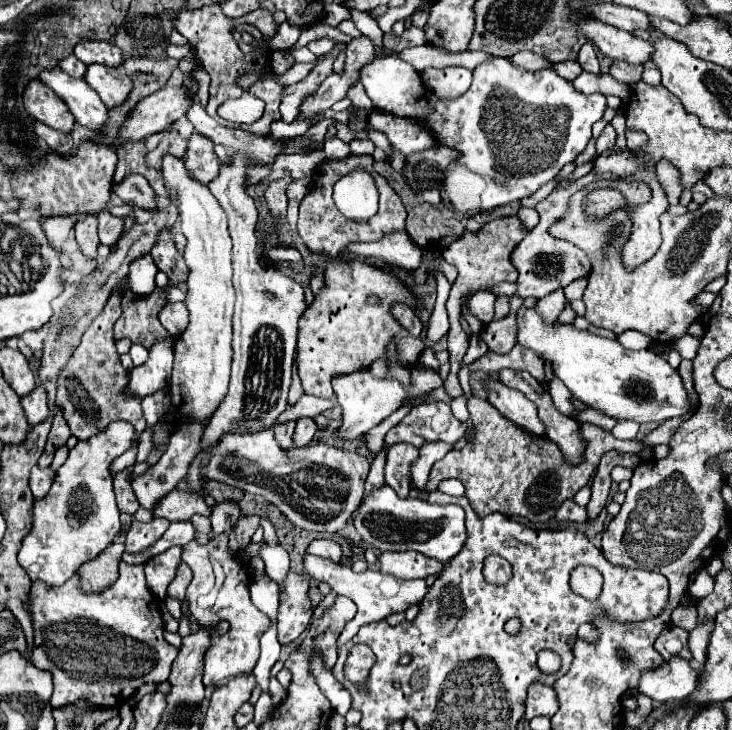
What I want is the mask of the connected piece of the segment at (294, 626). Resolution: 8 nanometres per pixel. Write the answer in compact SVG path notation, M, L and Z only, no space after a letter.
M290 571L286 589L280 595L278 609L278 637L280 643L296 641L310 625L312 605L308 599L308 581Z

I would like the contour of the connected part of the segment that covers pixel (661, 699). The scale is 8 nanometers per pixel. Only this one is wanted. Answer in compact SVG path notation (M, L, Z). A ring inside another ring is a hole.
M672 657L668 663L642 675L638 693L652 697L658 703L684 701L698 685L698 671L688 659Z

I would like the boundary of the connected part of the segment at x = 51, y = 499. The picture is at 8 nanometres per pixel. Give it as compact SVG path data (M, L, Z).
M114 421L104 431L96 433L94 437L90 437L86 441L78 441L76 447L70 449L70 455L68 455L66 463L58 469L56 481L50 487L48 495L44 499L34 501L32 531L28 533L28 537L24 537L22 549L18 553L18 561L26 569L26 573L30 575L32 581L40 579L46 585L64 585L66 579L72 577L72 573L82 563L98 557L112 543L112 539L120 531L120 519L118 519L120 511L114 501L112 475L110 475L108 467L116 457L120 457L124 451L128 451L132 447L134 439L138 439L138 433L132 429L132 425L128 425L128 421Z

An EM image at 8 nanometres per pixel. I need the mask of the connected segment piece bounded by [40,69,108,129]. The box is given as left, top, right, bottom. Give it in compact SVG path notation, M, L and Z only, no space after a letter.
M44 69L44 73L40 73L40 81L62 97L76 123L100 129L100 125L106 121L106 105L100 101L94 89L86 85L84 79L68 77L60 69Z

